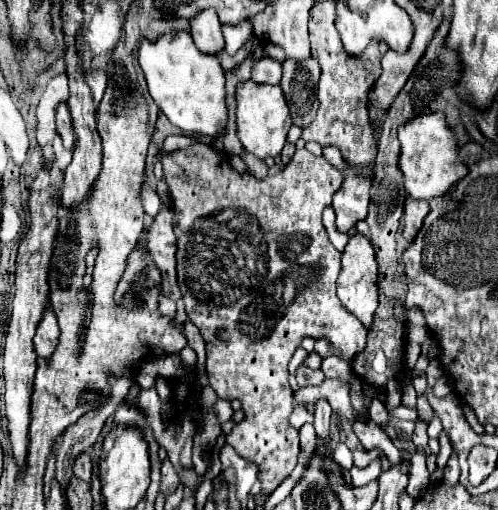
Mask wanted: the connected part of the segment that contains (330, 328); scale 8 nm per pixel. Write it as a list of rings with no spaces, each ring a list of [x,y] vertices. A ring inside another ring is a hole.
[[[196,141],[194,145],[190,145],[188,149],[180,149],[180,151],[172,151],[172,153],[162,153],[160,157],[162,167],[164,167],[164,179],[168,183],[170,195],[172,195],[172,203],[174,203],[174,231],[178,237],[178,251],[176,251],[176,261],[178,261],[178,285],[182,291],[182,299],[186,303],[186,313],[188,319],[200,329],[200,335],[206,341],[206,371],[208,371],[208,383],[210,387],[216,391],[216,395],[220,399],[240,399],[242,401],[242,409],[246,413],[244,421],[238,423],[228,435],[226,435],[226,443],[232,445],[244,459],[254,461],[260,467],[260,481],[262,481],[262,491],[264,493],[272,493],[296,467],[296,457],[300,451],[298,445],[298,431],[292,429],[288,425],[288,415],[292,411],[292,389],[288,385],[288,363],[296,351],[296,347],[300,345],[302,337],[326,337],[332,343],[332,355],[340,353],[346,361],[350,361],[358,351],[364,349],[366,345],[366,333],[368,329],[348,311],[342,309],[342,303],[338,301],[336,295],[336,279],[340,273],[340,251],[330,243],[328,235],[326,235],[326,227],[322,223],[322,211],[326,205],[332,203],[332,195],[338,191],[338,187],[342,185],[342,175],[336,167],[332,167],[324,157],[316,157],[312,153],[308,153],[306,149],[298,149],[294,159],[274,177],[266,177],[266,179],[256,179],[248,173],[238,173],[236,169],[230,167],[228,159],[220,153],[216,153],[212,147],[208,147],[206,143]]]

